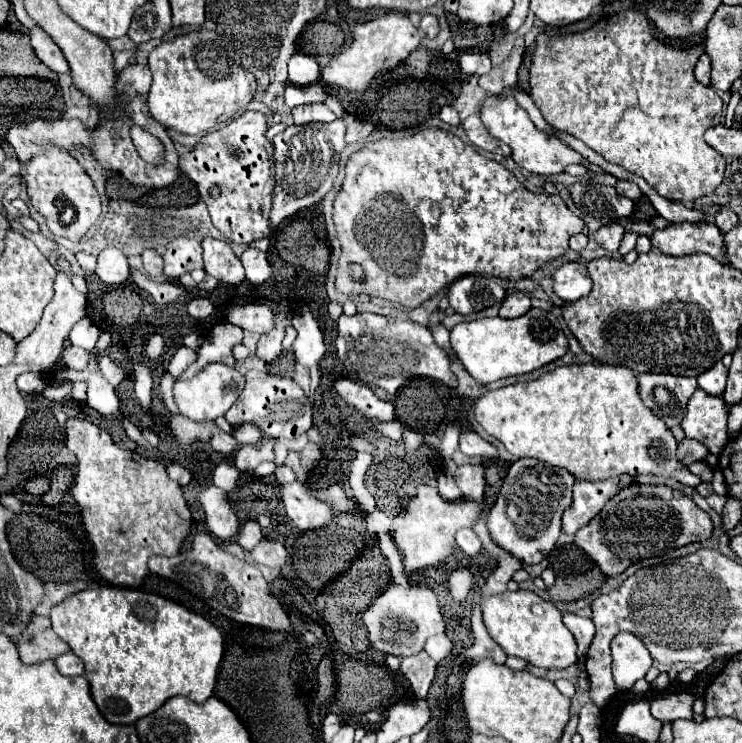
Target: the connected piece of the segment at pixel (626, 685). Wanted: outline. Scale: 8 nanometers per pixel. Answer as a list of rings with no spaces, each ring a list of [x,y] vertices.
[[[619,632],[611,644],[613,650],[613,678],[619,692],[629,690],[651,668],[653,658],[645,644],[631,632]]]

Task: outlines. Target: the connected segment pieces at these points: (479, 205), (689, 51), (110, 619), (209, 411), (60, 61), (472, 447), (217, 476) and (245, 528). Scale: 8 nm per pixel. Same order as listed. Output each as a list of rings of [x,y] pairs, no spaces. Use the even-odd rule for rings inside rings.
[[[427,128],[427,130],[421,130],[419,134],[415,136],[409,136],[409,138],[399,138],[399,140],[379,140],[379,142],[371,142],[369,146],[365,146],[363,150],[355,152],[349,162],[347,162],[347,176],[345,176],[345,182],[341,186],[341,190],[337,192],[337,198],[335,198],[335,210],[333,210],[333,220],[335,220],[335,226],[337,226],[337,232],[339,232],[339,242],[341,242],[341,258],[339,258],[339,274],[337,274],[337,290],[345,292],[345,294],[361,294],[361,292],[367,292],[369,296],[379,296],[379,298],[385,298],[385,300],[391,300],[391,302],[399,302],[403,304],[405,308],[415,308],[419,304],[423,304],[425,300],[429,300],[431,296],[435,296],[439,290],[447,288],[453,280],[461,278],[461,276],[467,276],[467,274],[483,274],[483,276],[489,276],[489,278],[499,278],[499,280],[505,280],[505,282],[517,282],[521,278],[527,278],[529,274],[533,274],[537,268],[553,262],[557,256],[565,254],[569,250],[569,238],[573,234],[579,234],[583,232],[585,228],[585,222],[575,216],[567,206],[565,202],[561,200],[561,196],[549,196],[549,194],[533,194],[533,192],[527,192],[519,180],[505,168],[501,166],[499,162],[495,160],[489,160],[485,156],[481,156],[473,146],[465,144],[459,136],[455,136],[453,132],[447,132],[447,130],[437,130],[437,128]],[[349,264],[359,264],[365,272],[367,272],[367,280],[363,282],[355,282],[351,278],[351,272],[349,272]]]
[[[623,10],[613,14],[607,20],[601,20],[597,26],[581,32],[581,34],[571,34],[571,36],[547,36],[547,34],[539,34],[535,40],[535,50],[533,50],[533,62],[531,62],[531,98],[535,102],[535,106],[541,110],[543,118],[557,130],[565,130],[567,134],[579,138],[583,144],[587,144],[591,150],[595,150],[597,154],[601,154],[607,162],[619,164],[629,172],[639,174],[641,178],[647,180],[649,186],[653,186],[661,196],[669,198],[669,200],[697,200],[701,196],[713,194],[715,188],[723,182],[723,174],[725,174],[725,160],[723,156],[713,150],[705,140],[703,134],[707,128],[719,124],[721,120],[721,108],[723,108],[723,100],[717,96],[717,92],[711,86],[703,86],[701,82],[697,82],[697,78],[693,76],[693,68],[699,60],[699,56],[703,54],[703,44],[665,44],[661,40],[657,40],[651,32],[649,20],[643,12],[639,10]]]
[[[105,584],[99,586],[99,588],[93,588],[93,590],[75,592],[75,594],[67,596],[63,602],[55,604],[51,608],[51,622],[53,622],[53,630],[57,632],[57,636],[61,640],[65,640],[71,646],[71,650],[83,660],[85,678],[89,680],[89,686],[91,686],[91,698],[95,700],[103,718],[109,720],[111,724],[135,724],[139,718],[143,718],[147,714],[153,714],[157,708],[161,708],[173,696],[187,696],[193,702],[205,702],[211,696],[213,688],[215,688],[217,670],[219,670],[219,662],[221,662],[221,656],[223,656],[223,636],[221,636],[221,632],[211,622],[207,622],[203,616],[187,610],[185,606],[181,606],[181,604],[177,604],[169,598],[163,598],[163,596],[151,594],[151,592],[143,592],[143,590],[117,588],[117,586],[107,586]]]
[[[211,362],[191,380],[175,382],[175,402],[179,412],[191,420],[215,420],[219,416],[225,416],[225,412],[235,404],[243,388],[245,376],[237,368],[225,366],[221,362]]]
[[[37,26],[29,32],[29,36],[31,36],[31,44],[33,44],[35,54],[41,58],[41,62],[45,66],[49,66],[49,70],[59,72],[59,74],[67,74],[69,72],[69,64],[67,64],[63,52],[61,52],[61,48],[51,40],[51,36],[47,36]]]
[[[463,432],[459,438],[459,448],[467,456],[483,456],[483,458],[493,458],[495,456],[495,446],[485,442],[479,434],[475,432]]]
[[[221,462],[217,468],[215,468],[215,474],[213,474],[213,484],[231,492],[235,488],[235,482],[239,478],[239,470],[231,464],[231,462]]]
[[[245,520],[235,536],[235,542],[239,546],[243,546],[245,550],[251,550],[255,548],[263,538],[263,532],[261,532],[261,526],[255,522],[255,520]]]

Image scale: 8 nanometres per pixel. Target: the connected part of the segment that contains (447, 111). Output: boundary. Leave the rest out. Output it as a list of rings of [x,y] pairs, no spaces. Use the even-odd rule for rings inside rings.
[[[443,106],[439,116],[441,116],[443,122],[447,122],[447,124],[451,124],[451,126],[459,126],[459,122],[461,122],[461,120],[459,120],[459,114],[457,114],[457,110],[455,110],[453,106]]]

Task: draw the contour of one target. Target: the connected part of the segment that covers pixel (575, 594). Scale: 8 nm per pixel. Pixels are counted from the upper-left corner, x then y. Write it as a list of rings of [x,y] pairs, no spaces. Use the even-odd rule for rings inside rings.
[[[575,544],[557,546],[547,556],[549,568],[555,574],[555,584],[549,588],[553,602],[573,602],[599,590],[607,576],[589,556]]]

